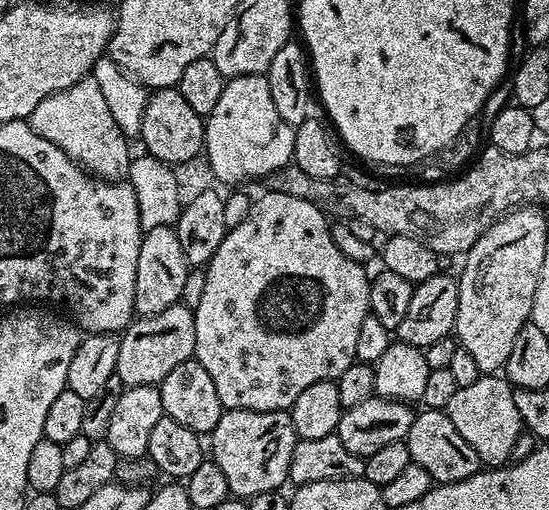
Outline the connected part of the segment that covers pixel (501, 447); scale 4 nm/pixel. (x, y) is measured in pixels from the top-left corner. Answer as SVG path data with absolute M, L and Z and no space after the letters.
M481 375L470 387L456 388L447 407L450 423L462 434L462 439L478 451L481 462L499 467L511 458L514 442L522 431L518 407L514 404L514 388L500 375Z

